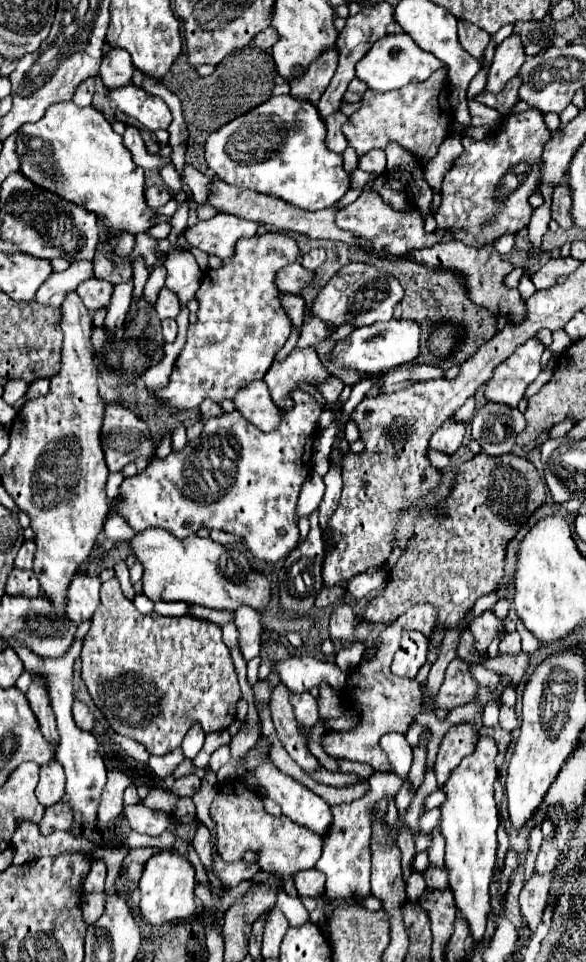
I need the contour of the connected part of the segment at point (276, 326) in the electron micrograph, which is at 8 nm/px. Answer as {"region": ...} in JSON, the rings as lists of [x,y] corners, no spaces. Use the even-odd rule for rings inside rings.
{"region":[[[268,232],[264,236],[252,236],[242,238],[236,244],[236,254],[228,260],[224,260],[224,266],[218,270],[208,270],[202,278],[202,284],[196,292],[196,300],[200,304],[198,308],[198,322],[188,326],[186,344],[180,352],[180,356],[174,362],[174,370],[170,374],[168,386],[154,392],[154,398],[168,410],[168,414],[180,412],[180,410],[192,410],[202,404],[202,400],[210,398],[212,402],[222,402],[226,398],[234,398],[238,388],[252,380],[262,380],[270,364],[274,362],[274,356],[280,352],[280,348],[286,344],[290,332],[292,332],[292,320],[282,310],[278,296],[278,288],[274,284],[276,272],[300,258],[296,242],[280,232]]]}

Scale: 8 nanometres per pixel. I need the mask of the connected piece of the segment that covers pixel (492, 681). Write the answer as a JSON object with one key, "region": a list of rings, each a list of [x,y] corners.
{"region":[[[474,666],[472,668],[472,676],[478,678],[478,682],[482,682],[482,686],[488,686],[488,688],[494,688],[496,684],[502,682],[502,676],[484,668],[484,666]]]}

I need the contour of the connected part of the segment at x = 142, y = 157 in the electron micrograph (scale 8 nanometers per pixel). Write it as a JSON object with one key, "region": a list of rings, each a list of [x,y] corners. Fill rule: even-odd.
{"region":[[[128,126],[126,128],[126,132],[124,132],[124,146],[130,150],[134,162],[140,168],[144,168],[144,170],[160,170],[160,168],[164,168],[170,162],[168,156],[160,158],[160,156],[148,154],[148,150],[144,146],[144,140],[142,140],[138,128],[134,128],[134,126]]]}

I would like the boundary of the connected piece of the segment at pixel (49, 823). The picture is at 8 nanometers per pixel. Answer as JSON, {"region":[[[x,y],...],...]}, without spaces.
{"region":[[[58,802],[50,808],[46,808],[44,818],[38,824],[42,834],[52,834],[56,830],[72,830],[72,814],[70,814],[70,806],[66,806],[66,802]]]}

